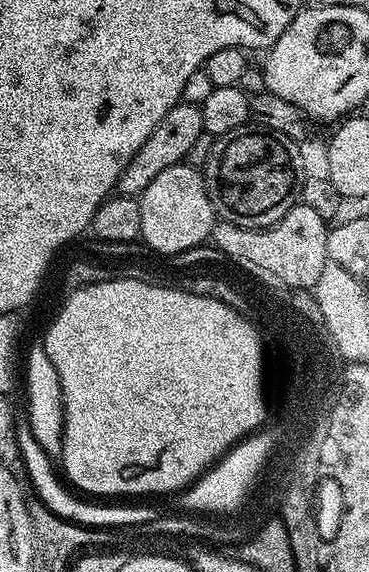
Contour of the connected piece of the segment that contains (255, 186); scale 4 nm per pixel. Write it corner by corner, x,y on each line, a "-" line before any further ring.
242,127
216,138
211,147
211,155
207,155
203,166
205,190
209,193
214,214
220,220
230,221
244,229
267,229
283,219
283,215
287,215
292,205
299,201
303,180
301,168
305,165
300,147
296,140
285,134
260,127

